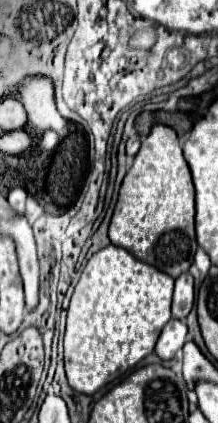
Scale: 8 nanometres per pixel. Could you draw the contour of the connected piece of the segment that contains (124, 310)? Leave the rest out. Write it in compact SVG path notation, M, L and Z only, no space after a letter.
M114 244L98 250L86 264L68 308L64 334L64 366L68 384L82 394L94 394L144 356L154 352L160 330L170 320L174 278L136 260Z

